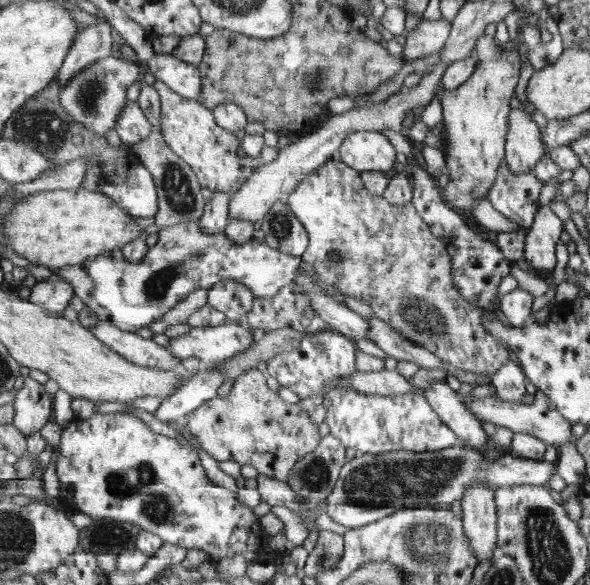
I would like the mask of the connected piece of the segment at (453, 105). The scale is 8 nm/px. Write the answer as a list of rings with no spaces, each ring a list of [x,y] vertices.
[[[491,31],[476,44],[480,64],[477,71],[465,84],[442,94],[443,124],[449,136],[449,148],[443,151],[450,178],[442,180],[444,198],[456,209],[472,214],[477,202],[489,199],[491,188],[506,160],[508,141],[508,117],[512,112],[515,86],[519,84],[521,61],[517,54],[501,50],[491,38]]]

